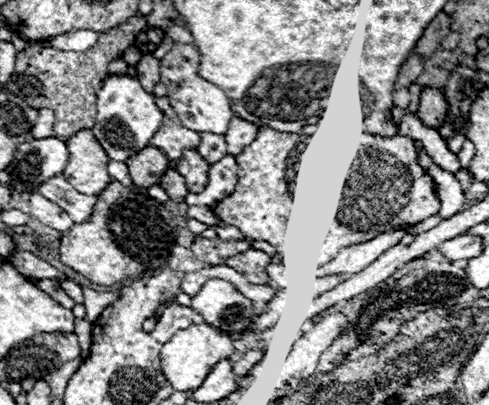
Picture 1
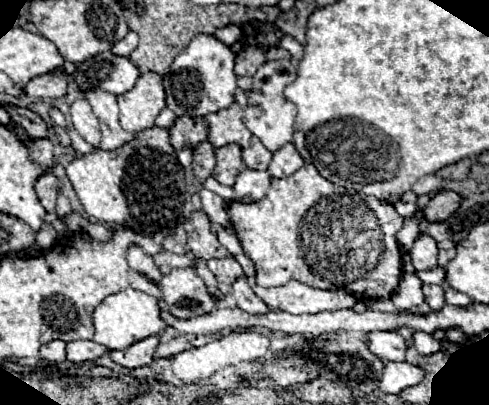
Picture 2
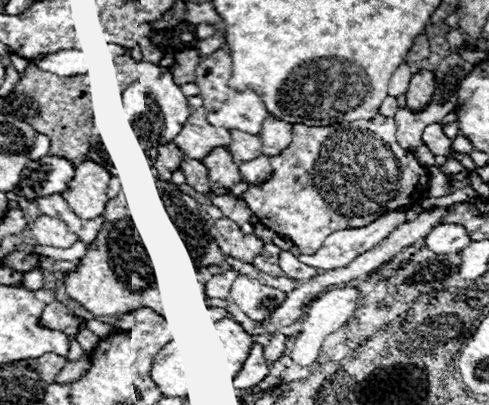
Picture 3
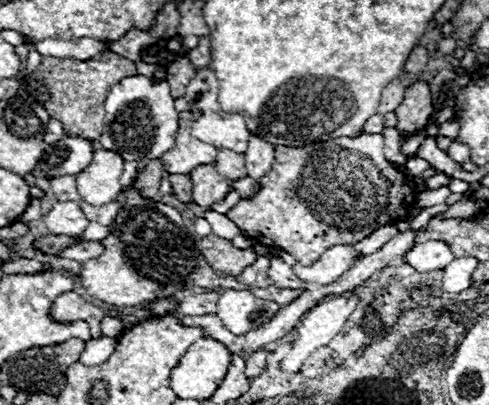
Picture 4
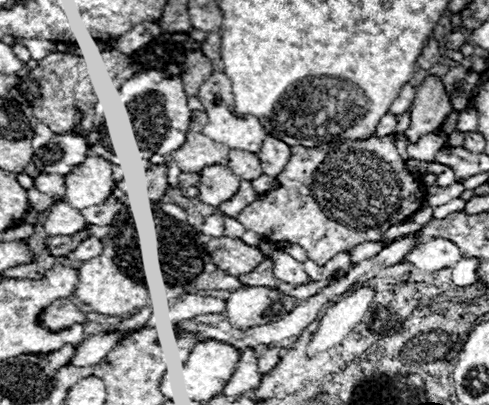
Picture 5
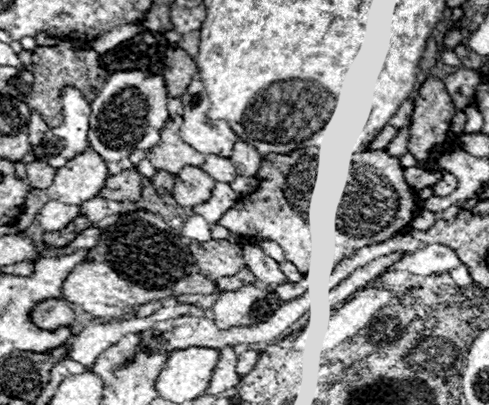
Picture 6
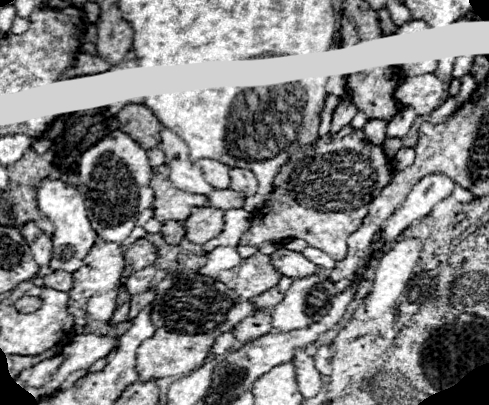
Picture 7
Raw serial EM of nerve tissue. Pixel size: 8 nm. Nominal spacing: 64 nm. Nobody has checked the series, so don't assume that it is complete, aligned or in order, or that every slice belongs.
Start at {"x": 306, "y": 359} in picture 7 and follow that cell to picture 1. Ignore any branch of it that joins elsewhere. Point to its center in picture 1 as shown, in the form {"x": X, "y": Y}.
{"x": 222, "y": 380}

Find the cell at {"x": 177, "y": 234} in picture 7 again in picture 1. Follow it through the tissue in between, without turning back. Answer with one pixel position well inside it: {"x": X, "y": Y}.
{"x": 175, "y": 185}

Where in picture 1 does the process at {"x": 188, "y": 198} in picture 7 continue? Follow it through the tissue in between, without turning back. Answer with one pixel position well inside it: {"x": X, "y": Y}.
{"x": 174, "y": 137}

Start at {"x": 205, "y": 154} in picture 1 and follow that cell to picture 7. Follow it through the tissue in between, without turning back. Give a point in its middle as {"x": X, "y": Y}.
{"x": 224, "y": 200}

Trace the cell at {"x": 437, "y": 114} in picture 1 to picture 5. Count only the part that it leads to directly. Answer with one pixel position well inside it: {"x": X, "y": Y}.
{"x": 432, "y": 105}

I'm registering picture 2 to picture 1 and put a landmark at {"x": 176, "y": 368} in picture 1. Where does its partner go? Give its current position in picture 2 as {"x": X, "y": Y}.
{"x": 110, "y": 322}

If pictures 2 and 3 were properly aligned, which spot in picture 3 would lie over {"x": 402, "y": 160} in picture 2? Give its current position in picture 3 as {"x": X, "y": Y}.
{"x": 368, "y": 69}

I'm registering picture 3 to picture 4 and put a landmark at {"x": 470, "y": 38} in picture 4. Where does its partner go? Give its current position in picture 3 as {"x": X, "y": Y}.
{"x": 474, "y": 27}

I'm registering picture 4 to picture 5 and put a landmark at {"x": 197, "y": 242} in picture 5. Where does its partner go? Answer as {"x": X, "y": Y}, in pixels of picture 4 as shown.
{"x": 188, "y": 244}

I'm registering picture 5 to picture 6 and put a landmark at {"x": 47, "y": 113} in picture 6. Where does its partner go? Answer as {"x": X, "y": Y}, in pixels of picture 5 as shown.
{"x": 50, "y": 117}

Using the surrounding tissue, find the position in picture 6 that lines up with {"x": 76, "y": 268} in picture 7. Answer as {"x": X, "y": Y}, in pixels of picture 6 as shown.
{"x": 57, "y": 164}

